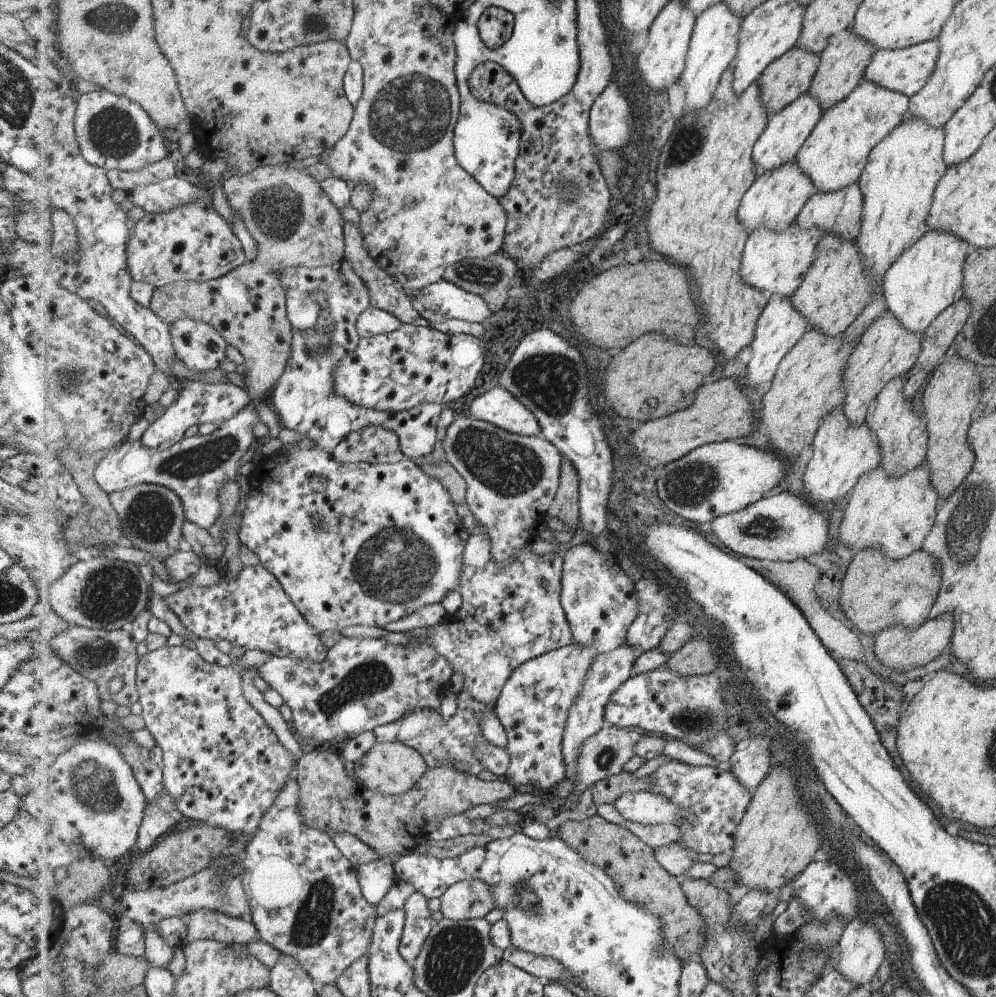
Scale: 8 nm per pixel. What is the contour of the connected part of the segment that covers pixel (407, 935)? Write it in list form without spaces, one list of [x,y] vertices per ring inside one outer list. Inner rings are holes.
[[[416,892],[405,904],[406,927],[403,931],[402,943],[400,946],[401,956],[414,966],[419,958],[423,945],[427,942],[429,934],[435,925],[431,910],[427,906],[427,897]]]

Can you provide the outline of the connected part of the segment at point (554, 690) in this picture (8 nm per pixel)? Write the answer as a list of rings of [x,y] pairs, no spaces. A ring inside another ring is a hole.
[[[573,643],[521,664],[503,687],[495,708],[509,736],[511,768],[503,778],[518,789],[531,784],[545,794],[549,788],[566,779],[563,741],[567,720],[570,719],[571,708],[582,694],[597,656],[599,652],[596,648]]]

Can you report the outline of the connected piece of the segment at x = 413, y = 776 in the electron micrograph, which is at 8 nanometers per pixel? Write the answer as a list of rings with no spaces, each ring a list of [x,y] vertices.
[[[377,741],[375,746],[356,765],[356,773],[363,786],[371,790],[379,790],[389,796],[414,793],[429,770],[426,757],[422,755],[422,752],[410,745],[403,744],[402,741]]]

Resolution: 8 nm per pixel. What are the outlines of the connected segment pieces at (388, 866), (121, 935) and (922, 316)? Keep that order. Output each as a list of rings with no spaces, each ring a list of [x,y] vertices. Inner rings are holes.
[[[383,859],[368,862],[358,868],[362,892],[371,904],[377,906],[397,882],[394,864]]]
[[[123,916],[116,935],[116,950],[127,956],[146,956],[146,930],[142,924]]]
[[[926,230],[917,242],[894,260],[883,276],[886,310],[902,322],[907,332],[924,332],[958,297],[963,286],[964,265],[970,251],[970,245],[953,232]]]

